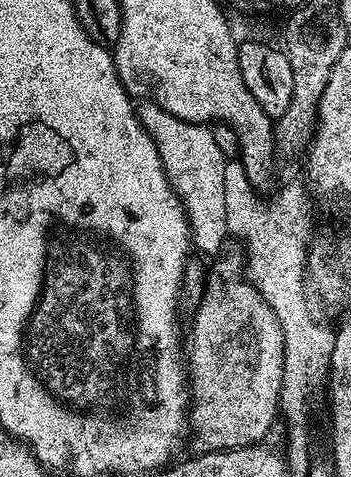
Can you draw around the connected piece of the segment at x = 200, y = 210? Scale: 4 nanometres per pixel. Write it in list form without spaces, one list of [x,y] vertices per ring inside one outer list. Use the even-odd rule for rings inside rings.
[[[146,99],[138,102],[137,112],[140,123],[161,155],[163,170],[171,188],[187,213],[193,230],[194,248],[210,255],[218,254],[224,248],[223,240],[229,237],[225,223],[225,167],[228,158],[221,155],[206,124],[177,119],[177,115],[169,115],[165,107]]]

